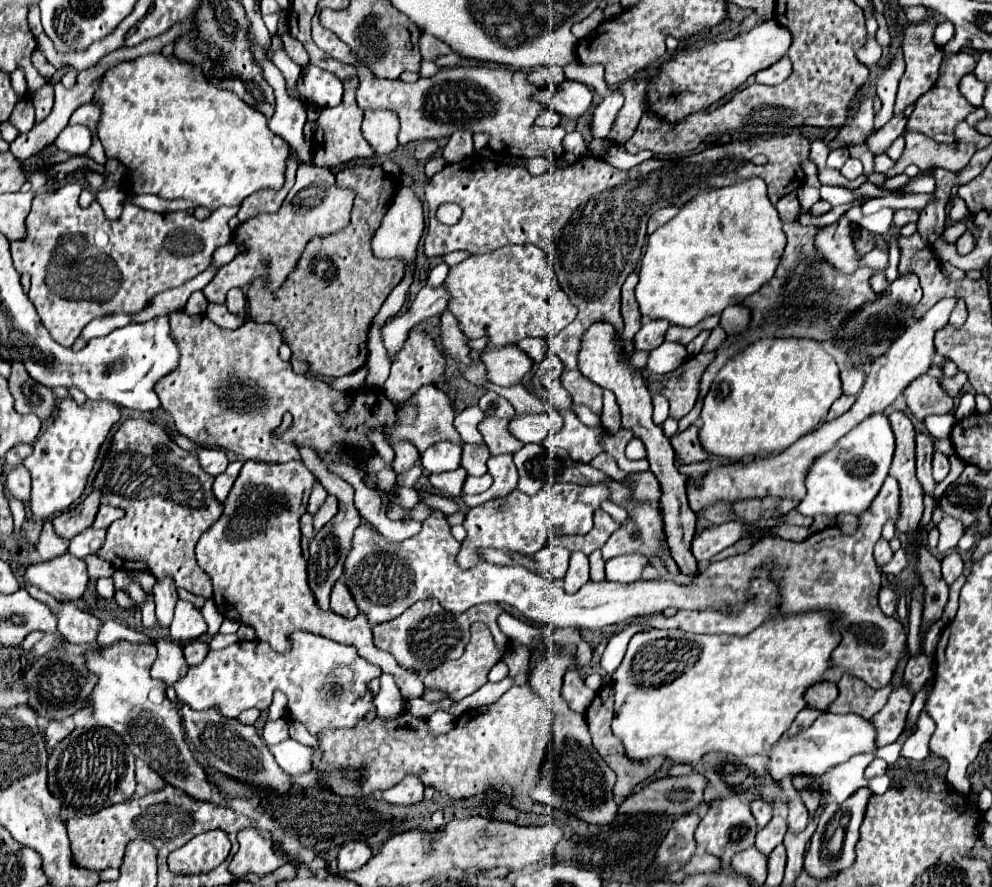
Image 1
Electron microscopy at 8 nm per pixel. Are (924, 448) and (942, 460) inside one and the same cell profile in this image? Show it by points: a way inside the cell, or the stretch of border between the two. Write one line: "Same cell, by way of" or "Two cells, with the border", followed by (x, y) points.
Two cells, with the border (935, 451), (935, 453), (933, 454), (932, 465), (933, 478), (937, 484)

